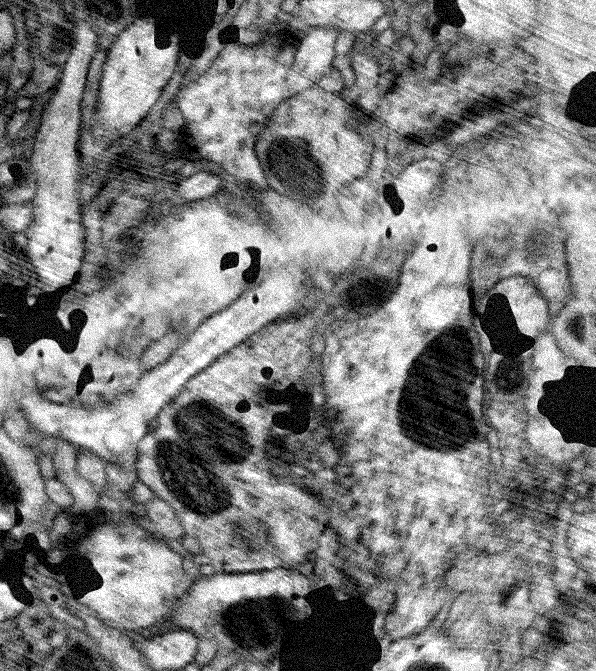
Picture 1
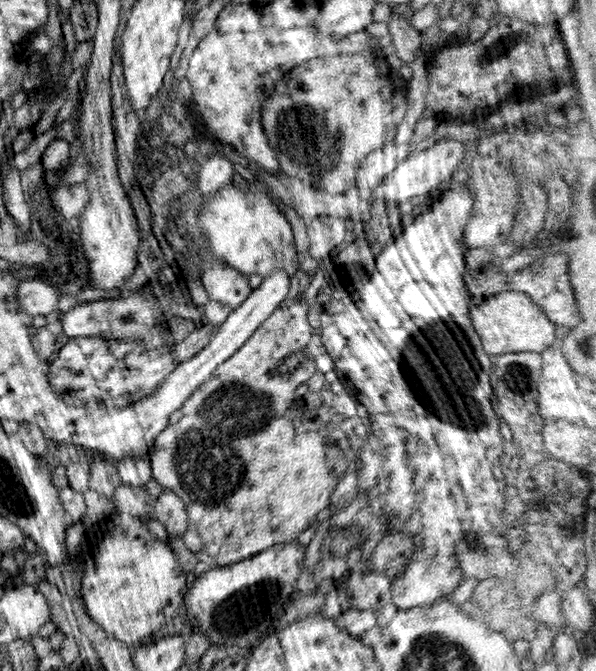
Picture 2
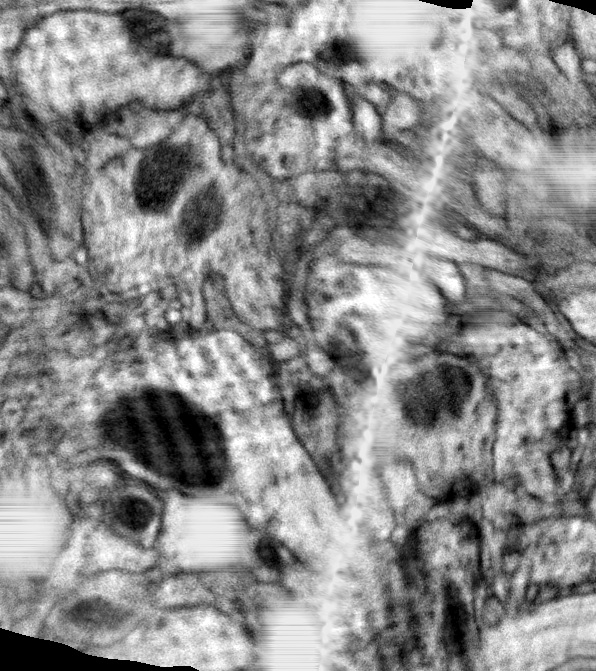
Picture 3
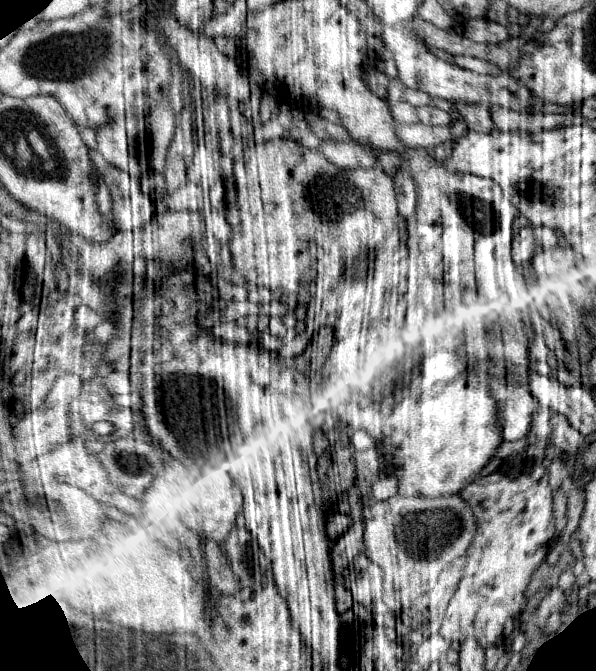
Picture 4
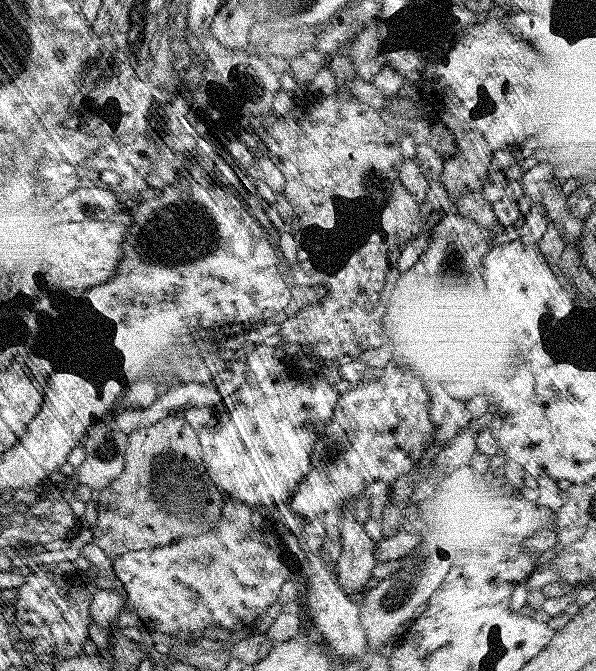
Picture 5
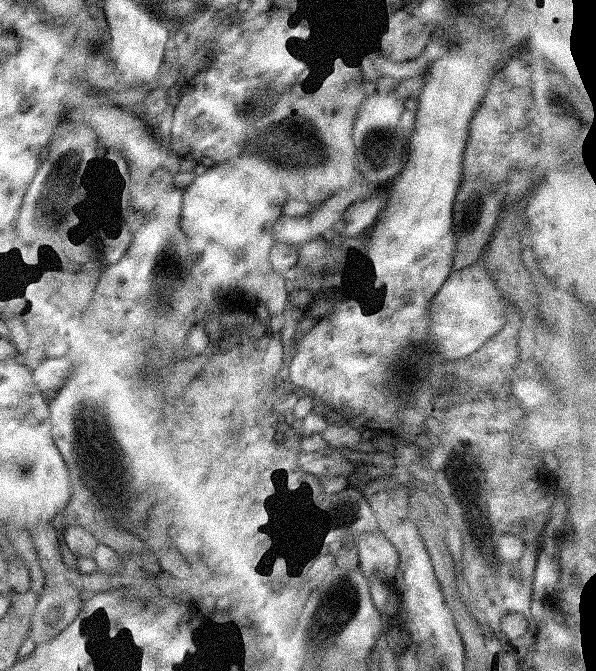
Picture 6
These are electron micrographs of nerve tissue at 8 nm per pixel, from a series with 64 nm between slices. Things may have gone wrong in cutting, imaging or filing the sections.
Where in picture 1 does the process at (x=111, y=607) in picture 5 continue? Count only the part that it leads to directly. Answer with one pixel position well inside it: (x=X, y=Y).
(x=315, y=54)

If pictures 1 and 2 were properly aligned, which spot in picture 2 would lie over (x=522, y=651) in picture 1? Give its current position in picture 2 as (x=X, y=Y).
(x=556, y=657)

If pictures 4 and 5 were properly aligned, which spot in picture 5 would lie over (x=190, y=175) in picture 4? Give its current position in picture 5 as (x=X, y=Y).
(x=294, y=53)

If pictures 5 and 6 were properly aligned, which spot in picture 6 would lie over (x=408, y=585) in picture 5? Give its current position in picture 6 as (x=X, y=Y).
(x=58, y=181)

